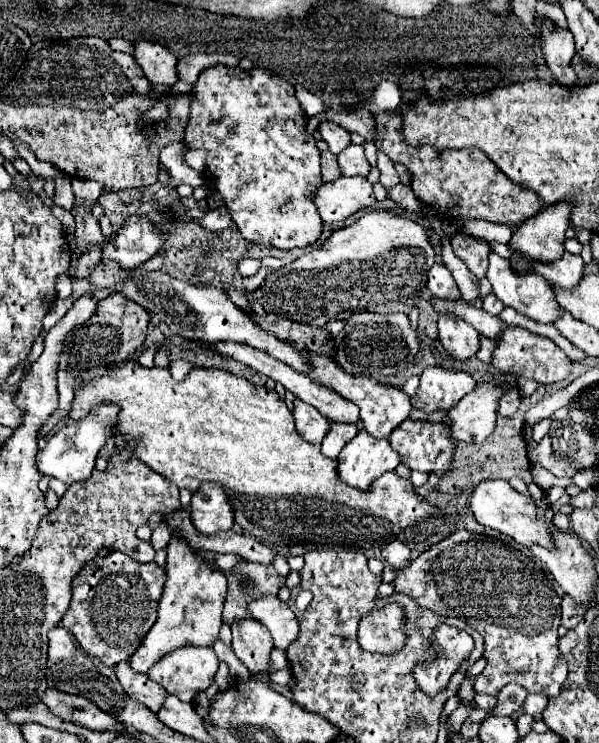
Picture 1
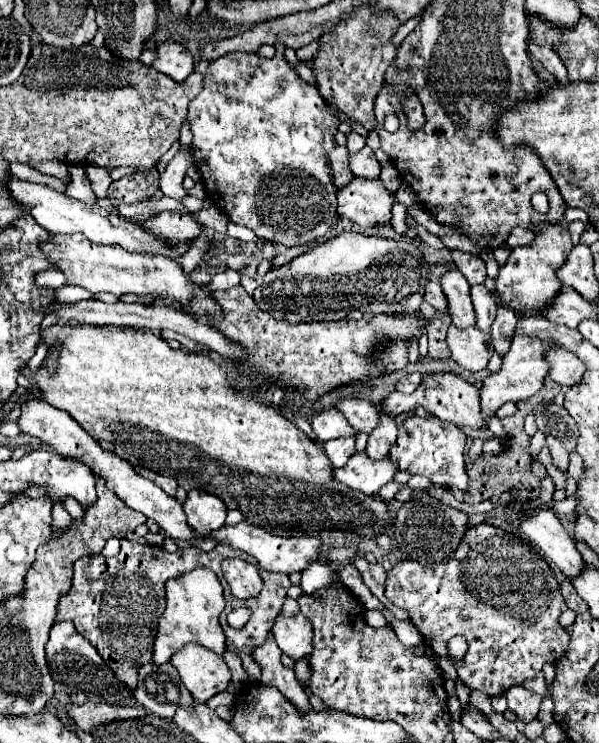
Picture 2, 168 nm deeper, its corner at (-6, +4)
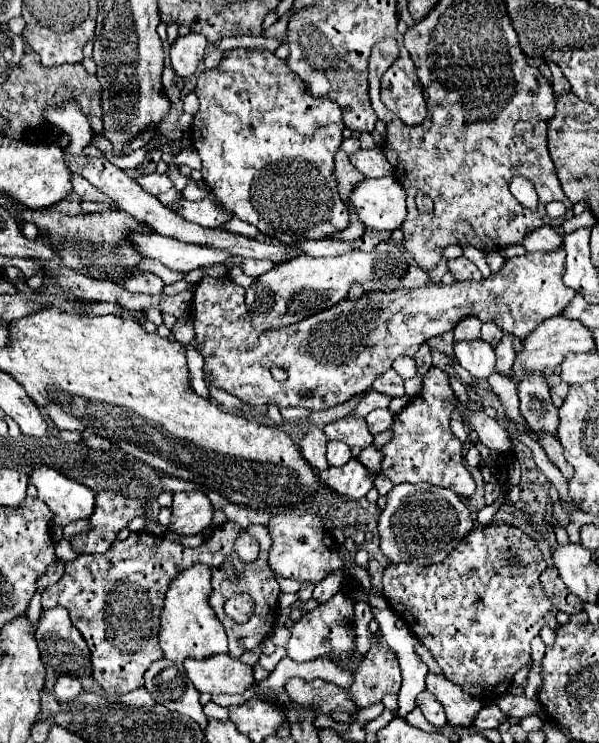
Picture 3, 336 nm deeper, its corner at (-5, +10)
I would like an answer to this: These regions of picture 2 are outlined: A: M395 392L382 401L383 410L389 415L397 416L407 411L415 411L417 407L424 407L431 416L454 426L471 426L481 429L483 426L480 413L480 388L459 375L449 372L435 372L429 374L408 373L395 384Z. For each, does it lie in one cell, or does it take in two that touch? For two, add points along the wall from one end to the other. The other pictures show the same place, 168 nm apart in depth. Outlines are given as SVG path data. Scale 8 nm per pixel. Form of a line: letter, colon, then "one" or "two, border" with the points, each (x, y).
A: two, border (422, 374), (420, 383), (410, 393), (396, 391)

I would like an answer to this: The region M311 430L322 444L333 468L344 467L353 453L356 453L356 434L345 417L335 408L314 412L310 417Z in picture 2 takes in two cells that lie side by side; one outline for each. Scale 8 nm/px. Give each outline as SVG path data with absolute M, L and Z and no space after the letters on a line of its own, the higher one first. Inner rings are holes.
M326 408L314 412L310 417L311 430L316 435L316 440L321 444L338 439L340 437L347 437L356 435L355 431L346 421L345 417L335 408Z
M356 435L332 439L322 444L333 468L344 467L353 453L356 453Z

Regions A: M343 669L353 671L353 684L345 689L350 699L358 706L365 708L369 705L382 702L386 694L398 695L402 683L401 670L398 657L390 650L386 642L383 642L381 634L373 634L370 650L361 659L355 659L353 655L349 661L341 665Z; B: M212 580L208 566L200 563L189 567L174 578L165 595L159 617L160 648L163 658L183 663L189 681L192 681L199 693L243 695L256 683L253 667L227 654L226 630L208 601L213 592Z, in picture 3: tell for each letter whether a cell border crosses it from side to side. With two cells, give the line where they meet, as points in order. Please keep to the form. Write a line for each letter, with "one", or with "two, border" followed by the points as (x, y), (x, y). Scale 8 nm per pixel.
A: one
B: two, border (226, 654), (212, 654), (200, 659), (187, 657), (182, 662)

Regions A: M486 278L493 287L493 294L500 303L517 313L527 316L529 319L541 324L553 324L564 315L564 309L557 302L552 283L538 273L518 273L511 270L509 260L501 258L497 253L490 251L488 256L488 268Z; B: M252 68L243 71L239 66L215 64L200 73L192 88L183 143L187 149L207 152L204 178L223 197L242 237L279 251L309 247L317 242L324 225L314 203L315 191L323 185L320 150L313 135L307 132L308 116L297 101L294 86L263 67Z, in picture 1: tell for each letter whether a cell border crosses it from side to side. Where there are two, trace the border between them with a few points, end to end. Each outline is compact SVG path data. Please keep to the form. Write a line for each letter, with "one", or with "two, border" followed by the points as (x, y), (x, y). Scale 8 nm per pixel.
A: one
B: one

